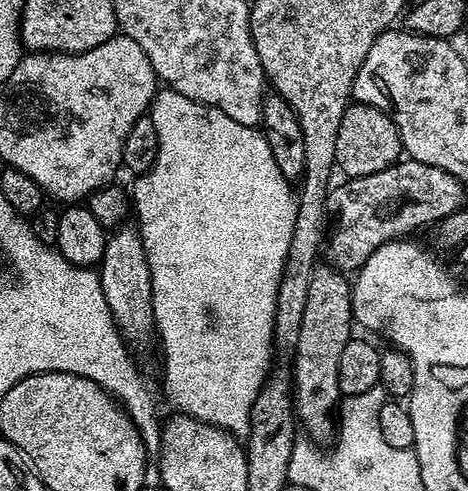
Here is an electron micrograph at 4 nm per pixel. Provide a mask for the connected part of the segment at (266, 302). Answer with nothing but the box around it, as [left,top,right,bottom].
[139,86,297,434]

